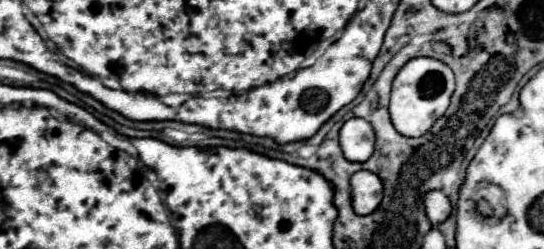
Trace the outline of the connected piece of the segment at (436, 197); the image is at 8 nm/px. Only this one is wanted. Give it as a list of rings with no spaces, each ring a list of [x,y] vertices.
[[[430,190],[424,196],[424,206],[426,206],[426,214],[428,214],[428,218],[434,226],[444,222],[450,216],[450,210],[452,210],[450,200],[440,190]]]

